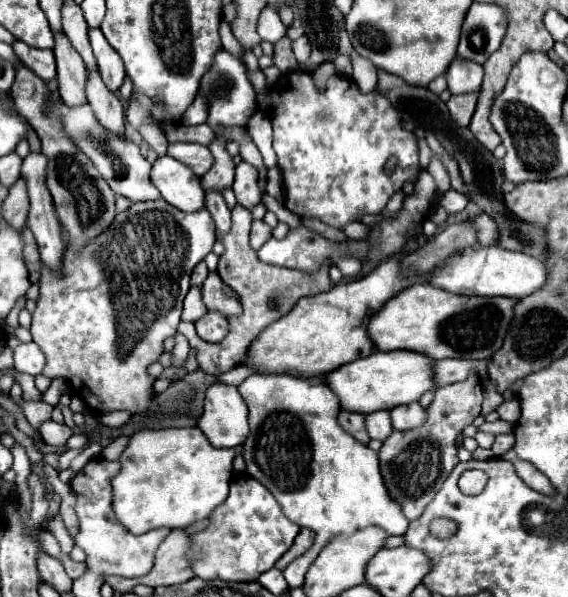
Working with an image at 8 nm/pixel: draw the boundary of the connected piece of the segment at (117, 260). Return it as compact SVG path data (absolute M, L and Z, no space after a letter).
M162 199L138 201L132 203L124 213L116 215L114 239L110 227L84 245L78 253L70 249L70 239L64 227L62 239L66 243L62 267L52 271L42 265L40 297L30 325L32 339L46 355L44 375L50 379L62 377L70 381L72 389L94 413L120 409L138 413L154 407L154 377L148 375L148 367L162 355L164 339L176 335L182 315L182 301L190 289L190 273L216 243L210 213L206 213L206 209L184 213Z

